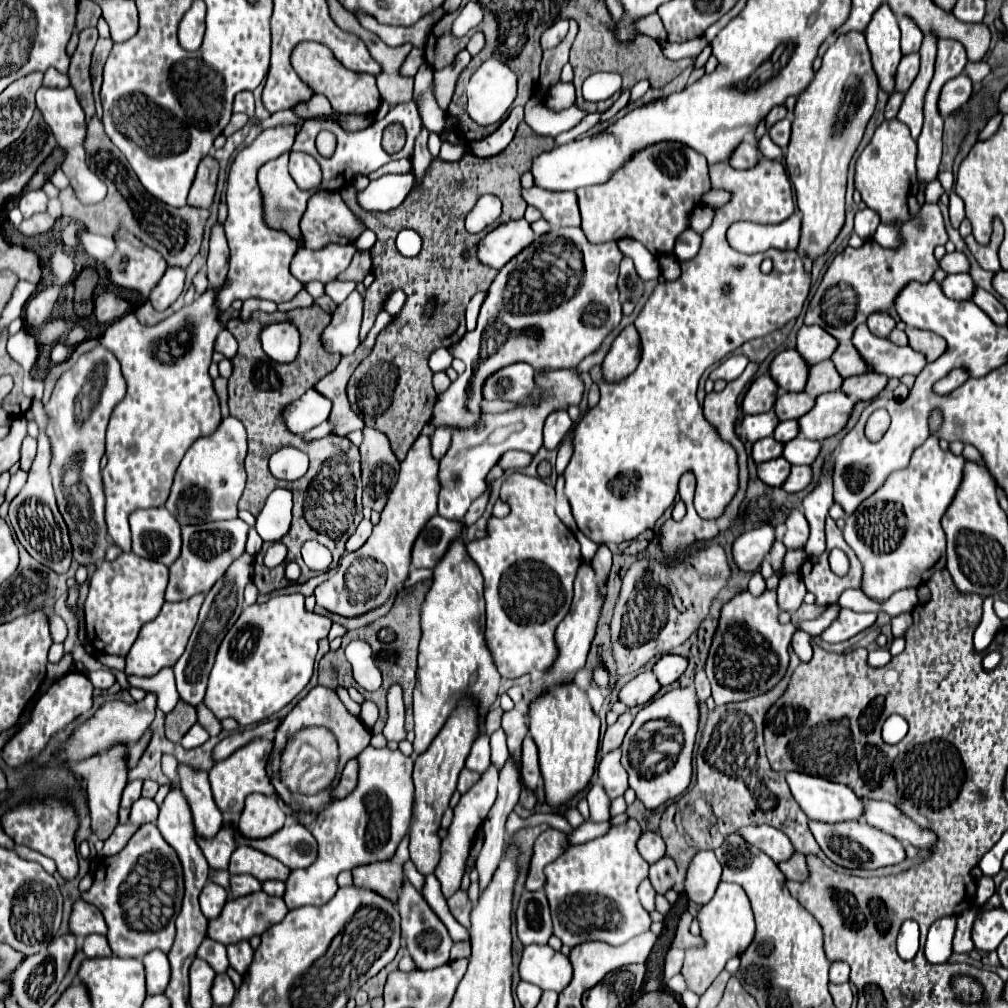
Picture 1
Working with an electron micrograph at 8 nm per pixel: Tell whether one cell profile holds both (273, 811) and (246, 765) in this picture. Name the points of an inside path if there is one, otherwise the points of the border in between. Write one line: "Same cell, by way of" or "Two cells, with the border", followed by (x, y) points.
Two cells, with the border (237, 818), (243, 811), (245, 800), (251, 794), (261, 793), (267, 796), (276, 797)

